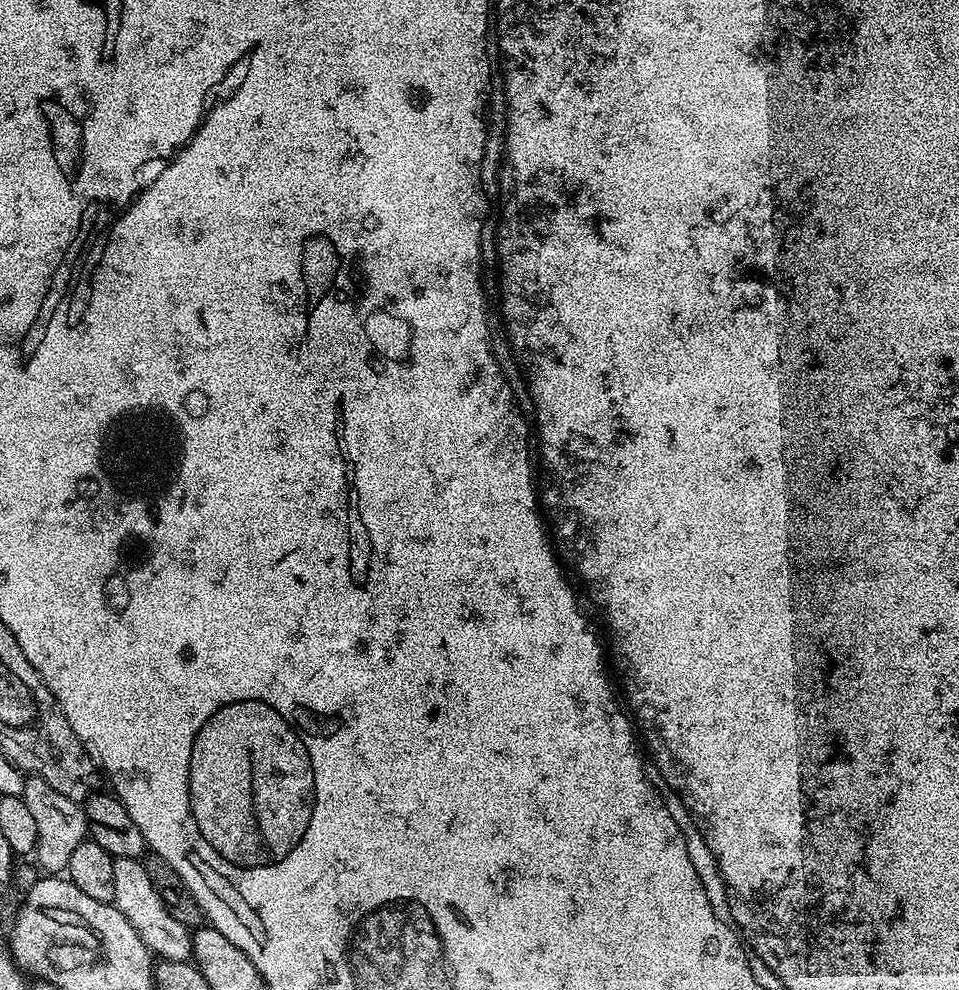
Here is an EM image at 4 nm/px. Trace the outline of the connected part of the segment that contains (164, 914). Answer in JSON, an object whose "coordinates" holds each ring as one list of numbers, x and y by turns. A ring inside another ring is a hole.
{"coordinates":[[115,858,114,859,114,898,116,905,126,922,138,930,138,938,151,951,153,957,163,960,182,962,192,960,192,932,170,910,166,910,166,902,158,898,158,890,154,890,154,882,150,882,150,874,146,874,143,859]]}

